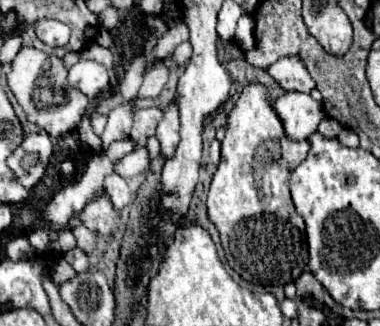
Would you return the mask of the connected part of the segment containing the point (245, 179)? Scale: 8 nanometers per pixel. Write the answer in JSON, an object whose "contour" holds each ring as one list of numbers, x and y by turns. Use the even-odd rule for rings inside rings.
{"contour":[[250,83,242,89,228,115,222,157,212,177,206,205,210,221,220,231,228,263,250,283,264,287,286,285,306,269,306,225,290,199,288,179,309,150,308,140,292,141,286,137,284,125,272,109,272,97,264,85]]}

